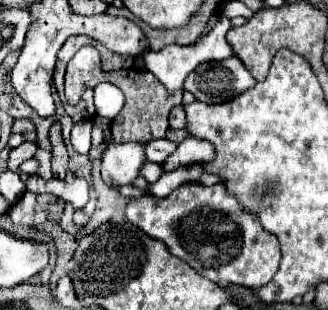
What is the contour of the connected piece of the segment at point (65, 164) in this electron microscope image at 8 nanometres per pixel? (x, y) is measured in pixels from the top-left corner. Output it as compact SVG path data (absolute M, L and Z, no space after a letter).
M53 122L51 126L51 132L49 132L49 140L51 140L51 146L53 146L53 178L59 178L63 180L67 170L69 170L69 154L67 154L67 148L65 148L65 142L63 142L63 136L61 136L61 122Z

